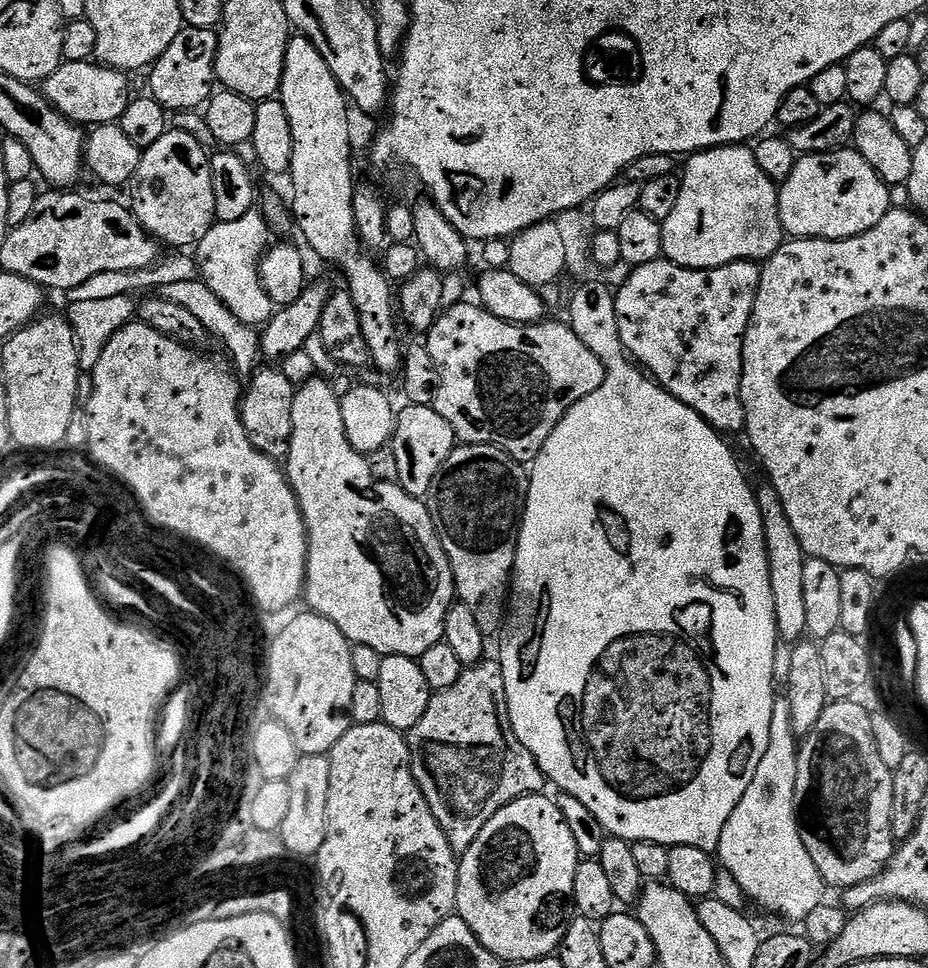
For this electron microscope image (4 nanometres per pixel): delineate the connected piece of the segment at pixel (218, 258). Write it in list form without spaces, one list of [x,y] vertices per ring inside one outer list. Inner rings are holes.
[[[255,207],[237,221],[226,223],[217,221],[200,239],[194,250],[203,282],[237,318],[255,328],[263,327],[276,313],[276,305],[266,293],[260,276],[260,263],[270,246],[268,241],[270,236],[272,236],[270,227],[261,209]]]

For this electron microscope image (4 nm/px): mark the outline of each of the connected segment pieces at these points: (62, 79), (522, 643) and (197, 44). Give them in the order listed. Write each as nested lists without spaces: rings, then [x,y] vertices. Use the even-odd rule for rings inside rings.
[[[64,62],[43,80],[42,95],[77,126],[115,124],[122,118],[130,99],[128,80],[125,73],[105,68],[99,62]]]
[[[592,280],[589,284],[584,284],[572,296],[572,301],[568,304],[567,323],[590,346],[590,350],[602,362],[606,369],[602,386],[594,390],[582,402],[572,405],[568,413],[558,422],[558,426],[546,438],[546,446],[538,454],[530,468],[530,479],[528,482],[528,501],[524,507],[524,520],[520,523],[520,537],[516,547],[516,561],[512,571],[512,583],[510,585],[510,599],[506,609],[506,619],[504,627],[499,633],[500,656],[498,663],[504,675],[504,685],[506,686],[506,698],[508,699],[508,717],[512,723],[514,734],[530,750],[530,754],[538,762],[538,766],[543,770],[545,777],[557,784],[560,792],[570,794],[598,818],[598,822],[604,827],[605,833],[609,837],[635,842],[645,840],[646,842],[658,842],[675,846],[678,844],[698,844],[701,846],[712,846],[722,838],[722,830],[730,818],[732,809],[738,806],[740,797],[748,789],[748,782],[754,778],[758,770],[758,762],[762,762],[762,754],[766,754],[766,746],[770,746],[770,724],[774,714],[774,706],[778,699],[776,693],[776,644],[778,637],[776,634],[776,611],[774,610],[774,590],[770,582],[770,562],[768,561],[768,551],[766,550],[766,538],[764,537],[764,527],[762,526],[762,510],[756,501],[756,494],[753,485],[748,485],[748,480],[744,477],[744,472],[740,469],[740,464],[736,461],[734,453],[728,449],[728,444],[723,435],[711,428],[700,415],[690,406],[686,406],[678,398],[674,398],[665,389],[661,388],[655,380],[649,378],[625,352],[620,335],[618,334],[618,318],[616,317],[616,298],[613,289],[607,288],[600,280]]]
[[[181,28],[178,38],[166,46],[166,50],[156,59],[150,69],[152,88],[150,94],[163,108],[176,112],[188,112],[191,108],[203,109],[214,95],[217,87],[216,59],[220,38],[210,30]]]

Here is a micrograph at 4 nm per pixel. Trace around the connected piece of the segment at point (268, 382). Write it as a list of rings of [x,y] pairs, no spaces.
[[[260,366],[242,394],[240,417],[250,442],[262,454],[271,456],[277,462],[283,461],[290,450],[290,434],[294,430],[296,389],[293,377],[288,376],[283,367]]]

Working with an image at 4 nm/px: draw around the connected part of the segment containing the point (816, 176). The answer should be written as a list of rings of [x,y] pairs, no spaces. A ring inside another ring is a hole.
[[[851,147],[838,152],[823,152],[813,156],[801,155],[794,166],[794,174],[782,181],[778,188],[780,194],[780,221],[785,233],[792,238],[806,240],[845,240],[854,238],[882,222],[893,207],[894,201],[889,185],[873,170],[870,162],[862,158]]]

